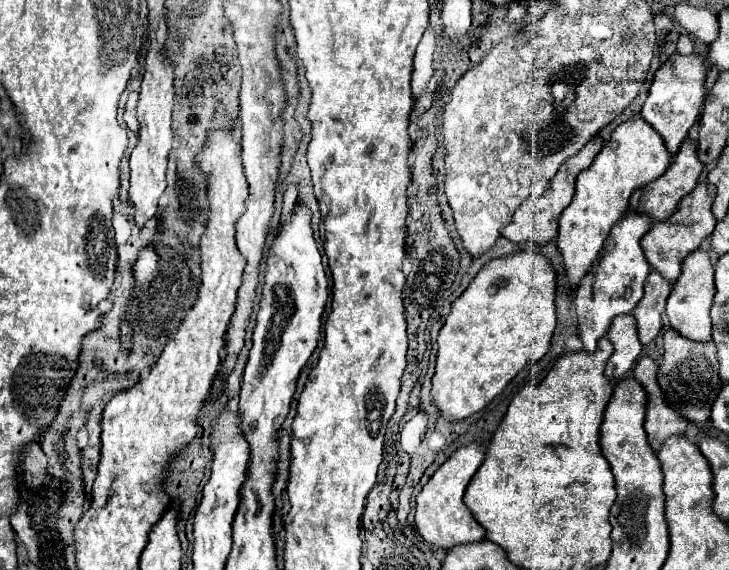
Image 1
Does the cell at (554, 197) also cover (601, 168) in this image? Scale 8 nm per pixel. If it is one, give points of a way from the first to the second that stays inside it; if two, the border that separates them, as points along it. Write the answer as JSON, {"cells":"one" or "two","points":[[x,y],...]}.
{"cells":"two","points":[[555,241],[559,229],[559,218],[575,195],[577,176],[591,166],[604,143]]}

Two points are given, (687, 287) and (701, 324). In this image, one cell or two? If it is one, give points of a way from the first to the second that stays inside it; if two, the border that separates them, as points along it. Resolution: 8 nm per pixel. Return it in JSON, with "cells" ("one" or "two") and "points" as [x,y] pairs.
{"cells":"one","points":[[698,304]]}

